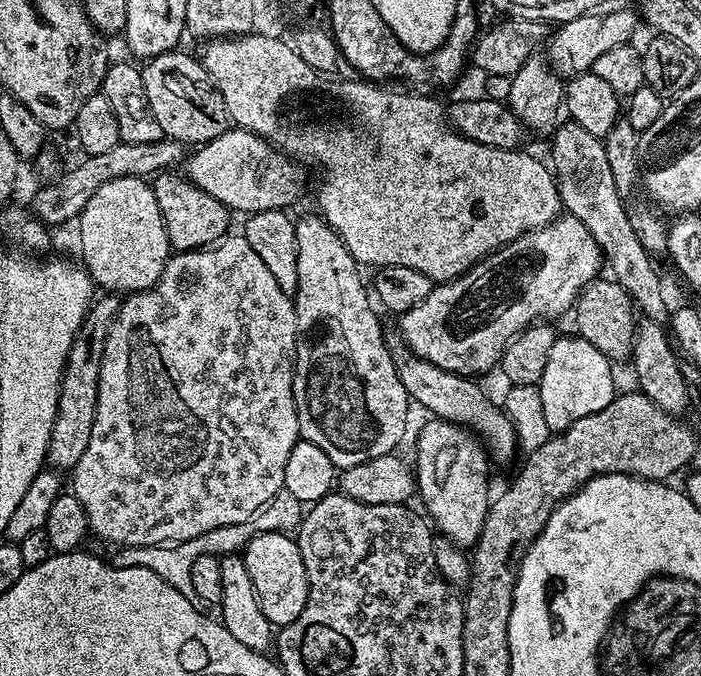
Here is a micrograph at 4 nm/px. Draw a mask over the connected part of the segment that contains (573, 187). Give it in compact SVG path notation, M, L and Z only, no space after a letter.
M564 122L551 133L552 139L552 160L550 167L556 177L556 188L560 192L561 207L567 215L578 218L580 222L594 235L598 242L601 255L606 259L606 264L610 266L611 277L617 284L627 289L632 296L632 301L636 304L641 315L655 324L665 325L671 319L671 309L668 308L662 282L653 266L653 257L649 255L641 240L634 233L634 228L630 225L630 220L626 217L624 203L618 195L618 186L614 182L614 174L610 174L610 158L606 158L606 146L603 139L588 131L582 130L582 126L571 122Z

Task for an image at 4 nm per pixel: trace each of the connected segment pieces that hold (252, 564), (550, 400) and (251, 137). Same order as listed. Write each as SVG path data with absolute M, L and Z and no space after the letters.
M287 532L258 533L242 549L242 555L246 562L246 570L250 573L250 582L254 582L262 614L266 614L273 626L294 622L294 618L302 614L308 597L306 566L302 562L299 543Z
M578 334L571 335L557 335L546 361L546 371L542 373L538 385L542 414L552 434L565 432L570 425L578 422L578 418L586 418L586 414L598 414L598 410L606 410L606 406L610 406L610 402L618 395L616 380L612 377L613 361L604 356L602 350L590 346L586 338Z
M229 127L218 138L199 145L193 152L185 159L185 176L199 189L206 190L210 198L218 198L218 202L225 204L233 213L251 214L275 208L284 210L304 192L305 169L245 128Z

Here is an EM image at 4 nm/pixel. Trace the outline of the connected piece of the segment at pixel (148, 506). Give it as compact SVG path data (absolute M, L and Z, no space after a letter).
M225 234L222 239L207 244L205 248L195 248L193 252L169 255L162 270L162 278L158 278L156 285L144 292L131 293L121 303L118 314L108 328L98 374L98 406L94 414L94 430L90 430L90 446L86 446L86 454L82 454L70 472L70 491L78 498L78 502L82 502L86 518L104 518L100 520L104 522L102 530L95 532L101 541L107 542L114 536L114 546L125 548L181 544L190 538L198 538L198 534L206 534L206 530L218 530L218 526L251 520L284 487L286 462L290 458L290 450L294 450L296 441L300 439L298 410L294 402L298 355L296 305L293 297L287 296L282 286L278 286L278 281L262 263L262 258L254 254L244 235L232 235Z

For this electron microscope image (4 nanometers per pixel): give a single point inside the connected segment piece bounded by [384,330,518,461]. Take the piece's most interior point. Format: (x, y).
(445, 395)

